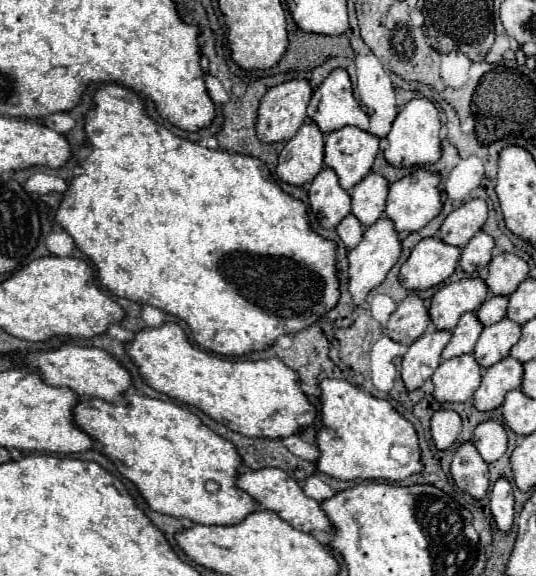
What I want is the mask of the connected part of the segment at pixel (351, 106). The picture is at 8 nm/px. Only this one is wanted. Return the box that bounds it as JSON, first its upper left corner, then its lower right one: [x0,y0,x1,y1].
[308,68,368,134]

